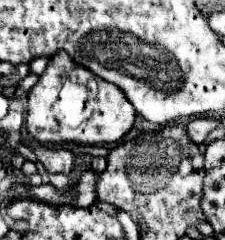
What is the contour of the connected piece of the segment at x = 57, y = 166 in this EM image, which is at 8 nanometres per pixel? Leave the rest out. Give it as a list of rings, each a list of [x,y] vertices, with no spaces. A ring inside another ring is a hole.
[[[34,147],[34,153],[48,173],[70,173],[74,167],[74,155],[64,147]]]

